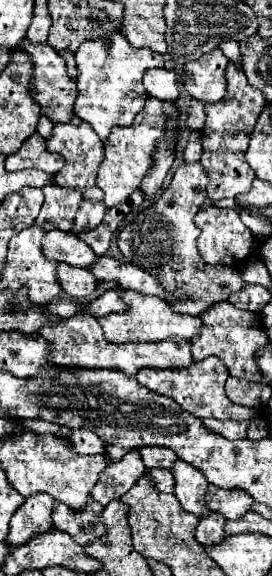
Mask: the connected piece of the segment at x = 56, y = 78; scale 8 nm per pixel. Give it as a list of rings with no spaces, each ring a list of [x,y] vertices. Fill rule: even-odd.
[[[27,38],[21,40],[19,48],[27,54],[31,54],[31,62],[33,62],[33,76],[31,76],[31,96],[33,100],[39,104],[41,114],[47,116],[51,122],[65,122],[71,120],[73,114],[73,100],[77,98],[77,88],[75,82],[69,80],[69,76],[65,76],[65,60],[59,56],[59,52],[49,44],[49,42],[41,42],[41,44],[33,44]]]

